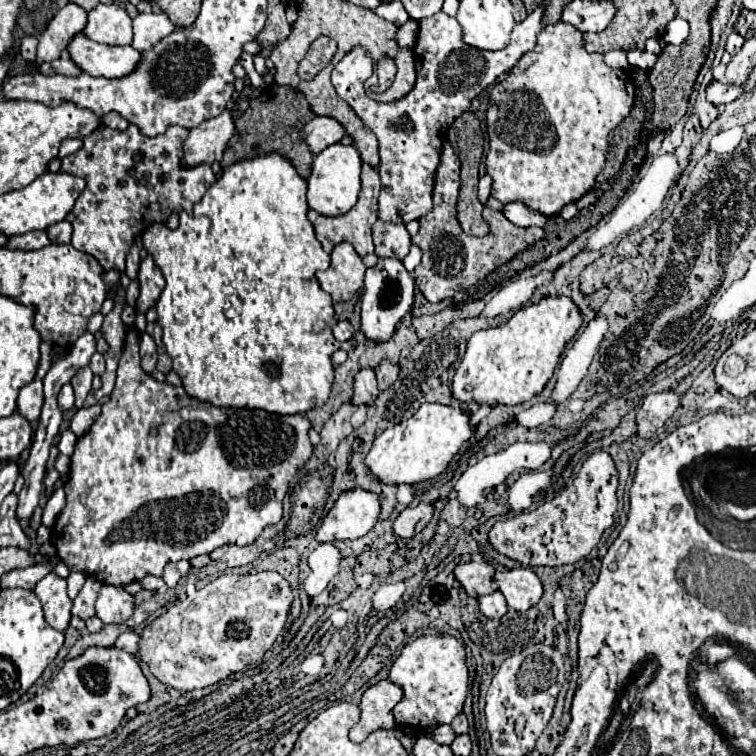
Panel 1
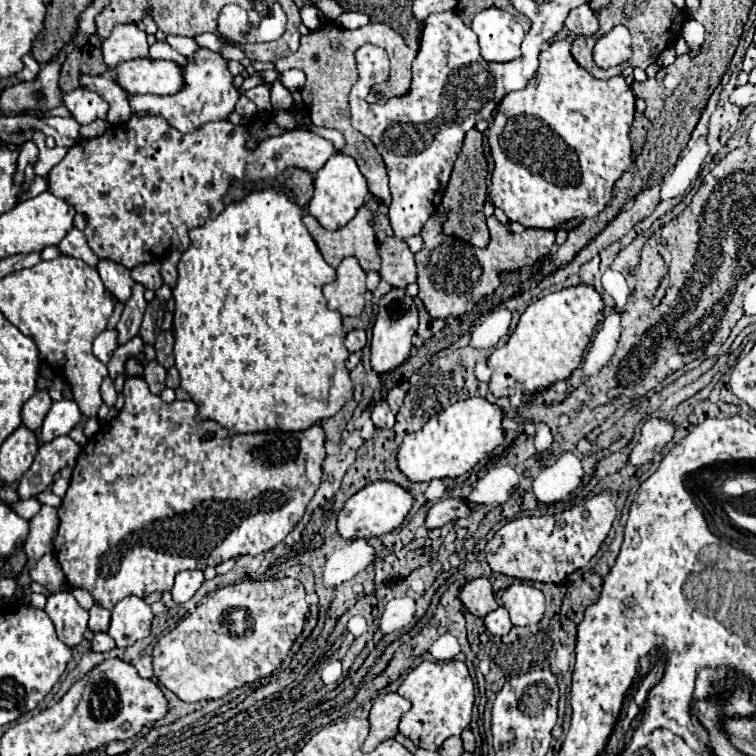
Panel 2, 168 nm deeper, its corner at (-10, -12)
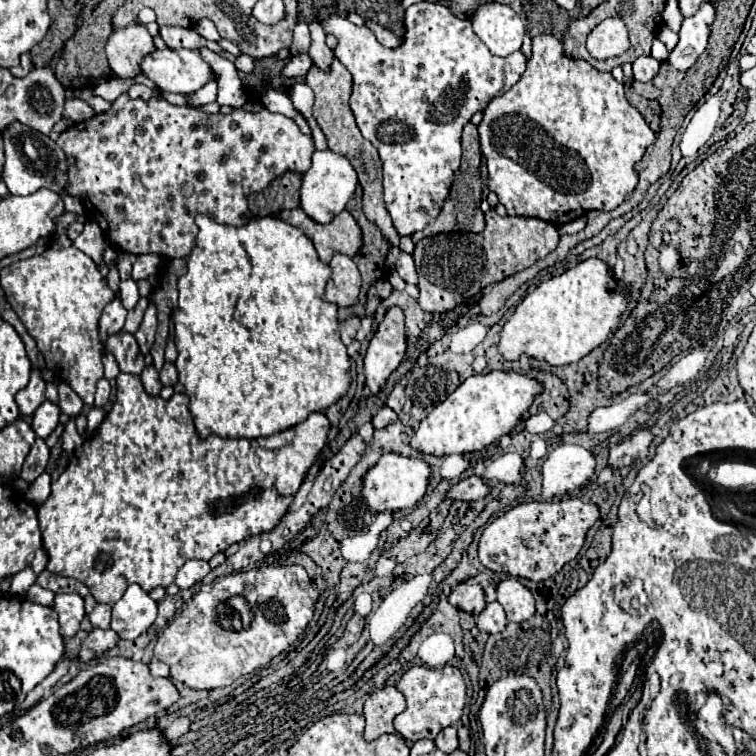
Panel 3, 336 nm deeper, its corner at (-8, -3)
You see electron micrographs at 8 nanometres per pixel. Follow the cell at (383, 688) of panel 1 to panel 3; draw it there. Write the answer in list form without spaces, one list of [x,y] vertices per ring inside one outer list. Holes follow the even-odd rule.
[[[396,687],[374,691],[364,703],[364,739],[374,741],[384,733],[394,733],[394,717],[406,709],[406,699]]]

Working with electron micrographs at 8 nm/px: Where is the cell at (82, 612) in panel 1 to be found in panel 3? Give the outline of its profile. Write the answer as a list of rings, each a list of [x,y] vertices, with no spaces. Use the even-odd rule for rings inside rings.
[[[96,605],[94,611],[88,615],[92,627],[98,629],[110,629],[110,605]]]

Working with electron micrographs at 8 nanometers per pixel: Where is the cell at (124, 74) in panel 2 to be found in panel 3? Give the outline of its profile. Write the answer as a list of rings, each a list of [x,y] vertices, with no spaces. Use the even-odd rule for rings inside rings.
[[[164,49],[148,55],[142,73],[162,91],[190,95],[214,79],[212,67],[194,49]]]

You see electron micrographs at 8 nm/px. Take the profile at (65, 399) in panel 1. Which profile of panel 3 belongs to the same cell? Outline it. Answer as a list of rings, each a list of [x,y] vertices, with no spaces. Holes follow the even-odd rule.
[[[44,401],[42,407],[38,407],[38,411],[34,411],[32,423],[30,423],[34,433],[36,433],[36,437],[46,439],[56,429],[58,417],[60,417],[60,407],[50,403],[50,401]]]

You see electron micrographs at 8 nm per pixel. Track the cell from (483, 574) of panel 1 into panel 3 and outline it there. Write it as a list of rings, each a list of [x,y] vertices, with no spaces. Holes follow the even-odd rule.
[[[460,583],[458,587],[454,587],[454,591],[450,593],[448,601],[462,609],[464,613],[470,613],[470,615],[480,615],[482,609],[486,607],[484,603],[484,591],[480,585],[470,585],[470,583]]]

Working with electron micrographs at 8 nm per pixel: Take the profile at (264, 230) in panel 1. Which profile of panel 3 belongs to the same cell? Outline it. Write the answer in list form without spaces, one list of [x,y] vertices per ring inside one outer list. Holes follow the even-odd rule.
[[[198,215],[196,225],[200,229],[196,235],[196,247],[188,257],[188,271],[178,279],[178,308],[173,312],[172,320],[175,345],[178,347],[178,359],[176,359],[178,381],[184,385],[186,395],[190,397],[190,415],[194,419],[200,439],[208,435],[218,435],[222,439],[268,437],[288,427],[294,427],[296,423],[304,421],[312,411],[326,411],[330,405],[338,403],[338,399],[344,397],[350,387],[350,359],[338,333],[338,325],[340,325],[336,317],[338,307],[322,299],[324,287],[330,279],[330,267],[318,259],[314,245],[304,235],[304,231],[290,227],[288,223],[276,217],[258,217],[244,227],[228,227],[228,225],[218,225],[212,217]]]

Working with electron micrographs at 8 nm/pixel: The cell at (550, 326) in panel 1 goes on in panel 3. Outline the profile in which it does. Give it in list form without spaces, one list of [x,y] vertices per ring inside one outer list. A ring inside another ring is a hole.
[[[590,257],[576,267],[566,269],[562,275],[540,283],[528,293],[504,325],[498,349],[508,361],[528,353],[550,365],[576,363],[606,341],[606,337],[618,327],[618,321],[628,307],[628,289],[630,285],[612,277],[608,263]]]

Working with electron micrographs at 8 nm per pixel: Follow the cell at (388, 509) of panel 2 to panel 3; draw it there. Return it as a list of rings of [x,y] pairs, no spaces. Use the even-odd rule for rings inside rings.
[[[386,453],[380,461],[366,473],[366,479],[360,489],[360,497],[364,499],[370,511],[382,513],[386,509],[412,509],[428,491],[432,467],[422,457],[404,457],[400,453]]]

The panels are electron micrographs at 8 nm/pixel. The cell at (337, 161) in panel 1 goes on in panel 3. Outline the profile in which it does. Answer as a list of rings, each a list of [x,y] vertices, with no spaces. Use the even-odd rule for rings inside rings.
[[[314,151],[310,169],[302,175],[302,187],[300,187],[300,209],[314,219],[316,223],[330,223],[348,203],[348,199],[354,195],[354,189],[358,185],[358,177],[354,167],[344,155],[338,155],[334,151]]]

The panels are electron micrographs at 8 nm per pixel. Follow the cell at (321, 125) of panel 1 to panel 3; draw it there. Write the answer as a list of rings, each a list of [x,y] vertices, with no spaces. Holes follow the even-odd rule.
[[[122,93],[110,111],[62,131],[58,145],[66,155],[76,157],[68,193],[82,201],[86,217],[102,227],[110,245],[134,255],[152,251],[168,259],[192,253],[192,239],[196,235],[194,215],[208,215],[220,225],[246,225],[252,219],[248,195],[264,191],[288,171],[306,173],[314,153],[312,137],[304,135],[292,119],[274,115],[268,109],[258,113],[234,109],[228,115],[208,115],[196,107],[170,105],[166,99],[132,99],[128,93]]]

